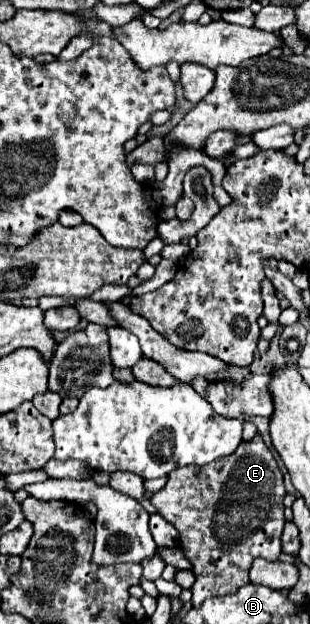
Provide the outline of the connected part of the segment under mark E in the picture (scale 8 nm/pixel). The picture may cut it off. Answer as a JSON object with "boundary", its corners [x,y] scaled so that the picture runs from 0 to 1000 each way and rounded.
{"boundary":[[[835,696],[810,708],[777,708],[752,731],[726,731],[661,747],[571,750],[545,760],[539,776],[494,792],[487,804],[513,817],[513,824],[571,846],[584,865],[577,875],[623,904],[629,936],[616,942],[616,965],[629,974],[642,974],[668,958],[752,952],[777,939],[803,936],[803,907],[823,894],[897,897],[906,888],[900,862],[919,840],[913,798],[913,760],[900,756],[894,740],[881,737],[868,718],[848,712]]]}

